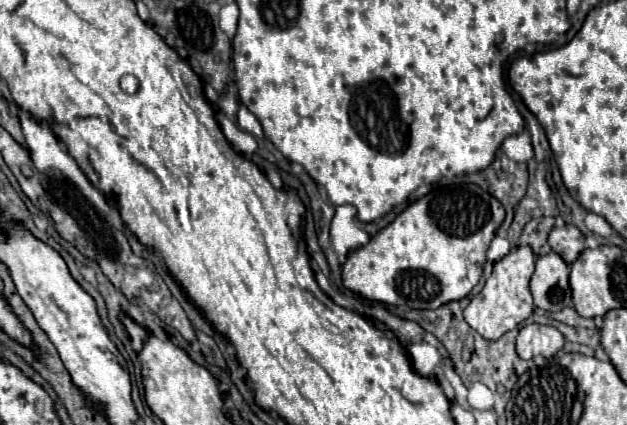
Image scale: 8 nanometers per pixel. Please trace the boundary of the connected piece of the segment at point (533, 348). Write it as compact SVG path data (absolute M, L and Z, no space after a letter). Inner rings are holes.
M527 324L519 330L517 354L523 360L531 360L537 354L551 358L563 348L563 344L565 344L565 338L557 328L541 326L541 324Z

